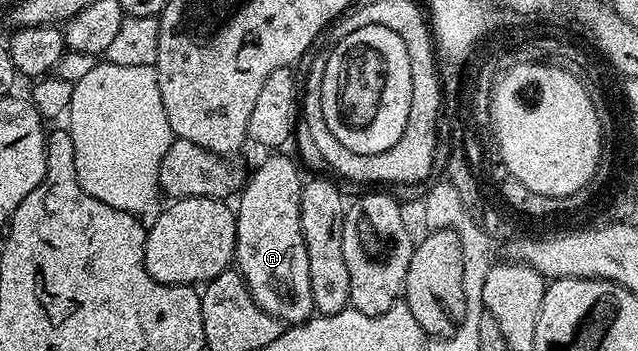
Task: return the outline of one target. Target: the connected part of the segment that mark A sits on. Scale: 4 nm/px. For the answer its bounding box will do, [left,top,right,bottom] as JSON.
[233,152,315,326]

